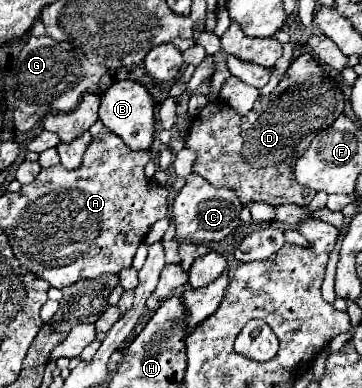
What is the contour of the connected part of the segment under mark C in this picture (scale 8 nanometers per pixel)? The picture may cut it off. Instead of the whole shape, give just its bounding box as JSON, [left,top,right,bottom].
[172,173,244,243]

